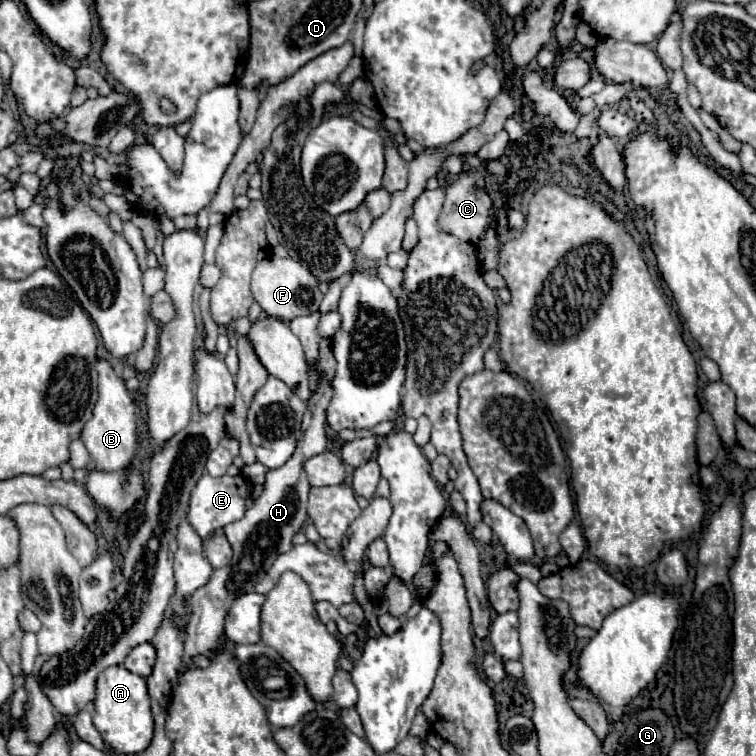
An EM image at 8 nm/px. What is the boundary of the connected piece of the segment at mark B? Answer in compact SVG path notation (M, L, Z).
M106 360L98 362L98 402L94 406L94 416L86 422L82 430L82 442L88 448L94 468L100 472L118 472L132 464L138 452L138 436L136 436L136 404L130 392L124 386L124 380L116 376L112 366Z

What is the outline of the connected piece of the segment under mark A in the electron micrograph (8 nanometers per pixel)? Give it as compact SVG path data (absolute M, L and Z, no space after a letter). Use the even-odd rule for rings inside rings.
M122 664L106 668L98 676L96 700L94 700L94 726L102 734L104 742L112 746L118 754L140 754L150 746L154 720L150 714L150 698L146 692L146 680L132 674Z

